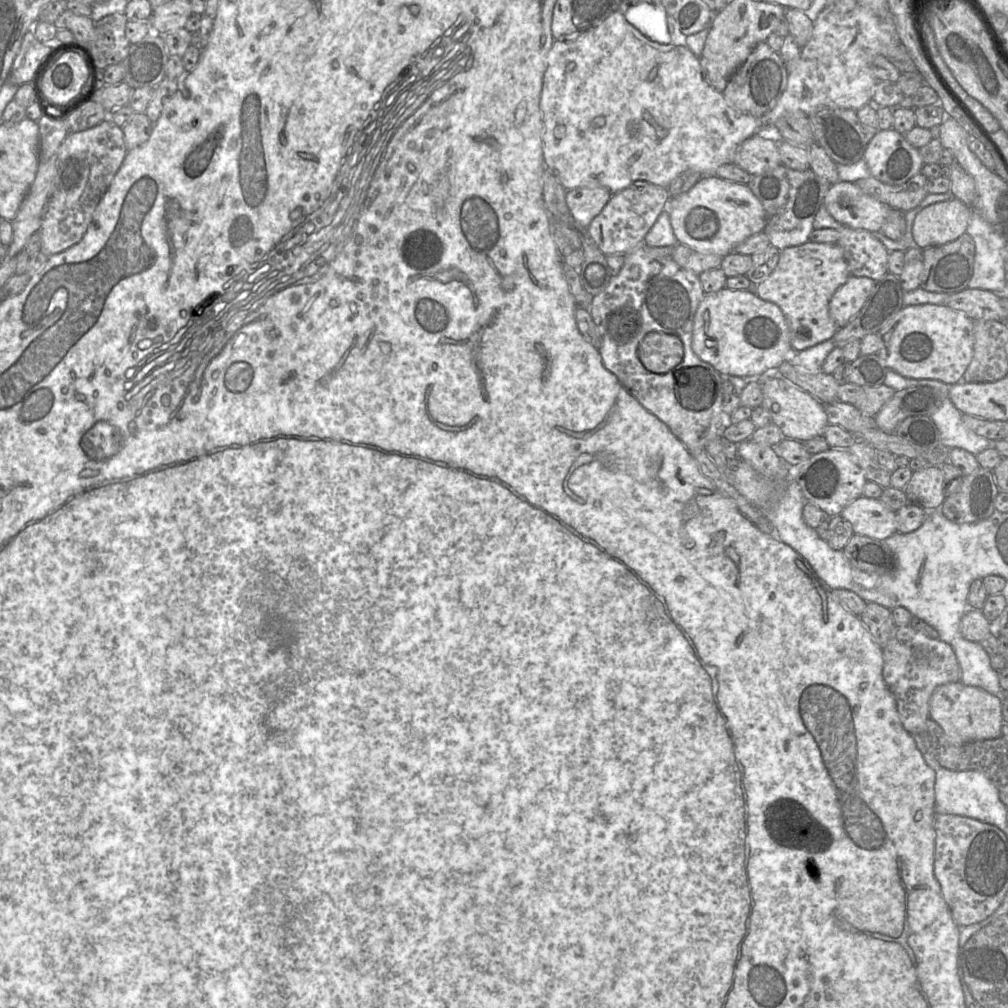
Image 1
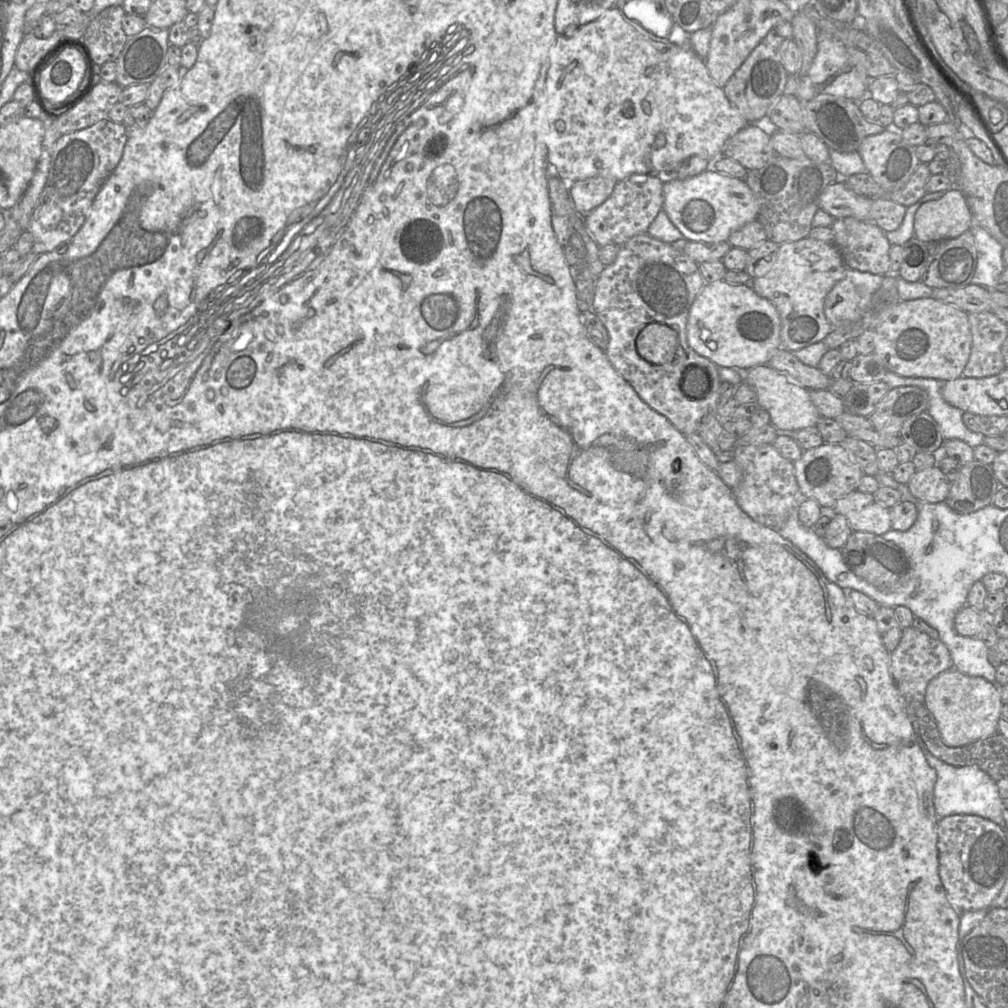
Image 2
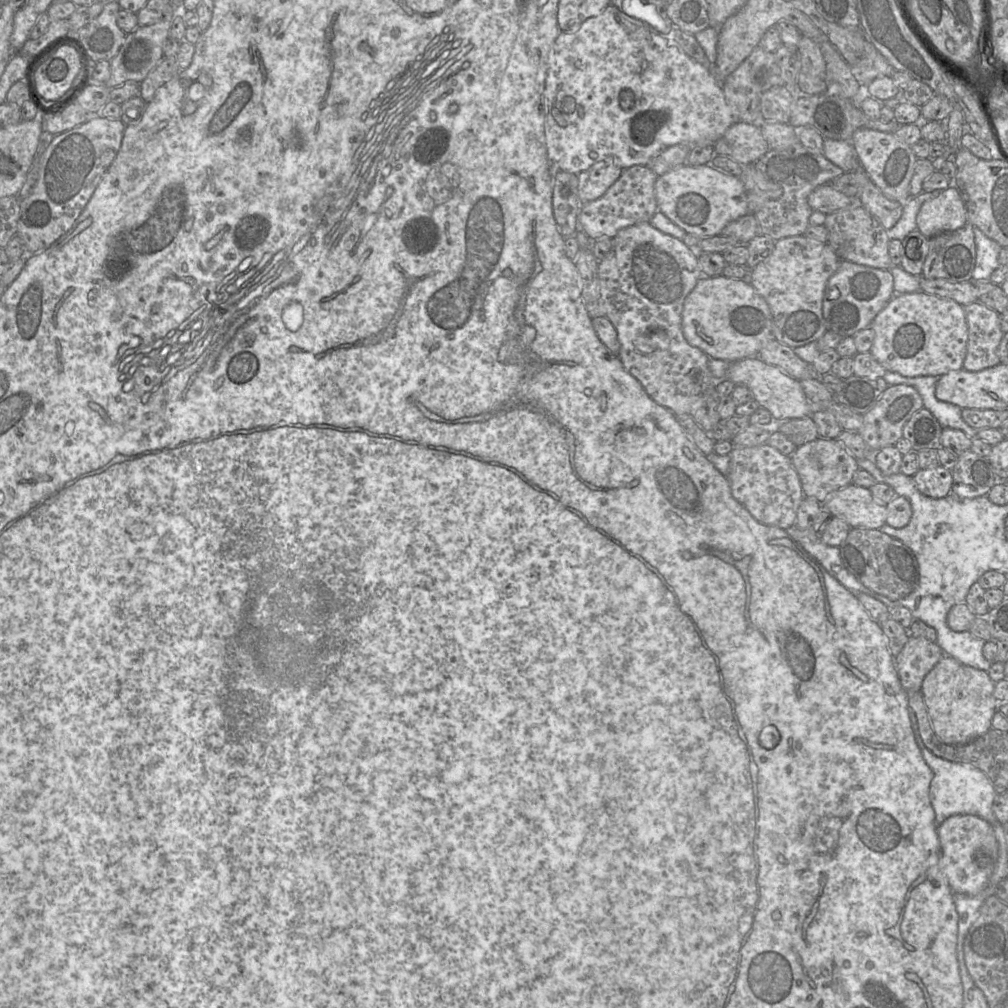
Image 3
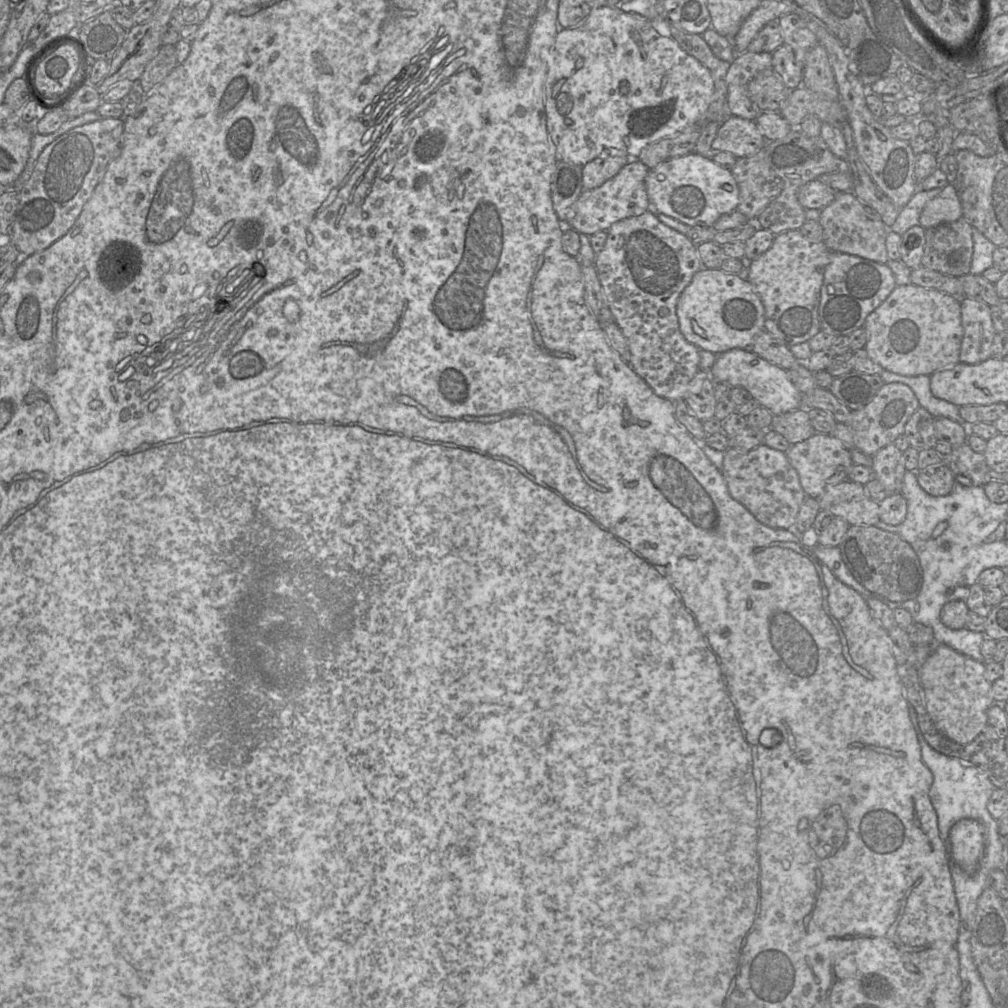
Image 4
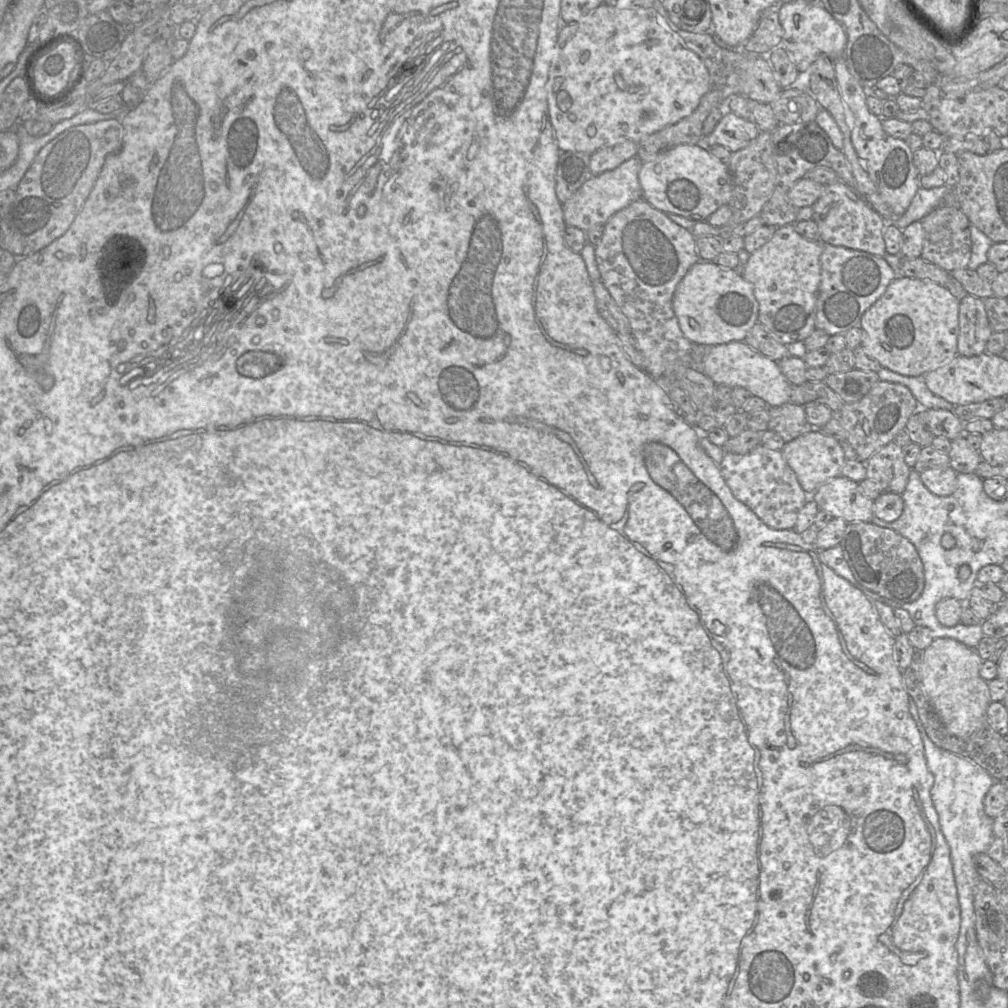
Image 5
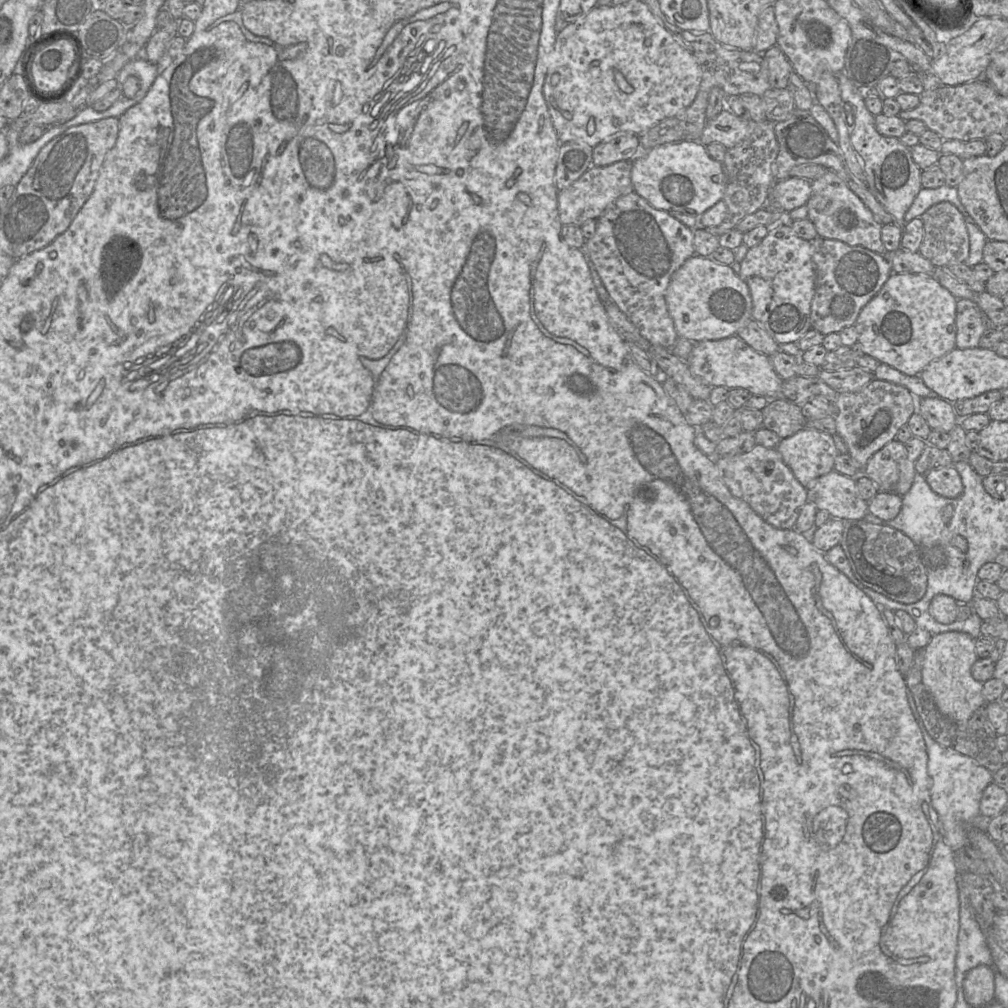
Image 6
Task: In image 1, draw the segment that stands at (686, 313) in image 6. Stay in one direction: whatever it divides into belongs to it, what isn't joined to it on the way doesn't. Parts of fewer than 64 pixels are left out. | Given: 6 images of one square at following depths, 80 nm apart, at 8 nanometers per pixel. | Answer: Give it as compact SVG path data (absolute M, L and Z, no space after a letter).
M724 287L714 293L705 294L700 304L698 305L693 322L692 348L695 354L701 360L712 365L720 374L739 377L759 377L767 370L777 370L777 368L784 361L790 360L792 352L800 352L793 350L793 348L791 347L787 320L781 309L776 304L765 301L759 298L757 295L750 293L748 290L733 290L728 289L727 287Z

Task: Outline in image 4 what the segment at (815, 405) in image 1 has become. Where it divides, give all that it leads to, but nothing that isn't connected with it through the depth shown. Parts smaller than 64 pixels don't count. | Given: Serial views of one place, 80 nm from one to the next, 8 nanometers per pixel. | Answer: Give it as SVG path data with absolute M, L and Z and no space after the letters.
M734 348L716 355L717 358L711 369L711 377L715 382L726 382L733 387L745 388L773 415L802 407L801 392L792 383L788 371L784 368L761 358L751 349Z

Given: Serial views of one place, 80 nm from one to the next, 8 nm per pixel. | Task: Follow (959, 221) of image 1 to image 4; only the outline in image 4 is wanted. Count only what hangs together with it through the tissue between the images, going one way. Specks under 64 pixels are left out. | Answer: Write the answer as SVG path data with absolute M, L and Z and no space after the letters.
M953 183L942 188L941 193L924 207L919 224L924 228L935 227L945 222L953 222L963 216L962 206Z

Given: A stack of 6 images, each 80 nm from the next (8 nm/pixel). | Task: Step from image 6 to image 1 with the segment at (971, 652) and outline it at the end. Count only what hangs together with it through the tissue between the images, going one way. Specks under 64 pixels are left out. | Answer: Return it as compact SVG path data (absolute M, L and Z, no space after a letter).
M961 681L938 686L929 700L929 718L943 730L947 742L961 746L972 741L994 739L1002 736L1002 696L995 696Z

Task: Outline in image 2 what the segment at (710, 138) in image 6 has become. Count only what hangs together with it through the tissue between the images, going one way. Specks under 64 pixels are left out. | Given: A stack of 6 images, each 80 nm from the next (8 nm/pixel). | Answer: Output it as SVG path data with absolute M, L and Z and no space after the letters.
M748 124L729 138L721 154L740 163L747 170L759 169L777 155L770 136L753 124Z

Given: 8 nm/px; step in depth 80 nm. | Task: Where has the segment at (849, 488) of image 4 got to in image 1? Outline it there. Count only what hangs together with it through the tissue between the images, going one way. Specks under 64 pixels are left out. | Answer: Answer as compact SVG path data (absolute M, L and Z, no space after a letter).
M860 496L841 512L852 525L854 534L885 540L897 531L896 512L879 498Z

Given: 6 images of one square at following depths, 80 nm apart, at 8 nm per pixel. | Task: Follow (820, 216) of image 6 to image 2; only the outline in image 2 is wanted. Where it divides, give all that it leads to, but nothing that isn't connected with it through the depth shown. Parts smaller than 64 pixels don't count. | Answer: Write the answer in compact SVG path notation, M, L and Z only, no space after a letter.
M837 218L831 226L834 241L849 269L885 276L890 273L890 242L875 222Z

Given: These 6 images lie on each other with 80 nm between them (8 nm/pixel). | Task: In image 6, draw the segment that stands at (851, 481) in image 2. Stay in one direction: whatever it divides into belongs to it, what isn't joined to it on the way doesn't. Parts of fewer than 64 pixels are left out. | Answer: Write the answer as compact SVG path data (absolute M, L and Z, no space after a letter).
M807 427L781 439L776 449L804 487L834 470L839 454L833 436Z

